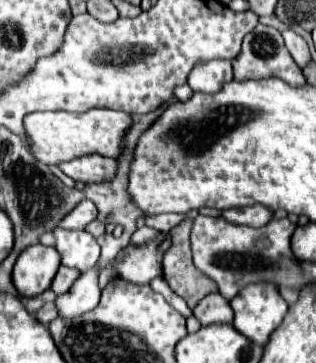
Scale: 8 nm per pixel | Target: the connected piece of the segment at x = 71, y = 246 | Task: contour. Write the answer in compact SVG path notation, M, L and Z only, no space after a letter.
M53 230L55 234L55 248L61 254L61 264L69 268L77 268L79 272L89 270L95 266L101 254L101 246L97 244L95 236L87 230Z

